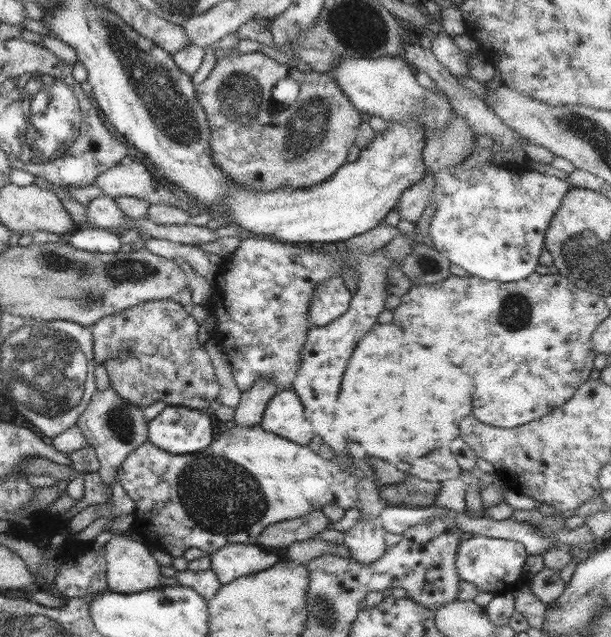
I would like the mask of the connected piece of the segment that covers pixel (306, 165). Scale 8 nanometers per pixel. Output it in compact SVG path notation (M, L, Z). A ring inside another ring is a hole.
M262 52L235 54L218 59L214 68L196 87L199 103L203 106L209 127L212 162L219 166L234 184L250 190L273 191L281 187L306 188L329 179L345 162L347 152L359 135L359 125L366 118L357 111L349 98L327 73L301 72L289 64L279 64ZM294 79L300 85L295 103L279 106L273 99L276 80Z

